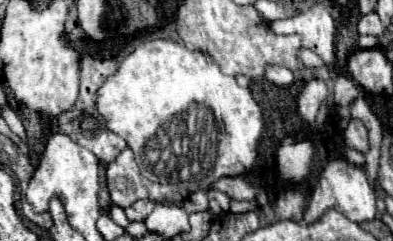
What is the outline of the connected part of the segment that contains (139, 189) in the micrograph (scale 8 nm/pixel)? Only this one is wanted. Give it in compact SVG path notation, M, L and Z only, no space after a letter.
M126 147L108 165L106 177L108 177L108 191L112 197L112 203L120 205L122 209L130 207L138 199L170 201L170 203L182 201L182 195L178 193L176 185L158 185L140 173L130 147Z

